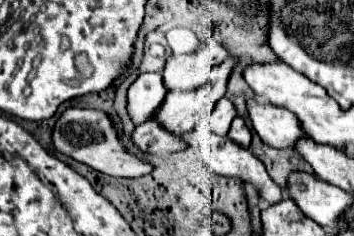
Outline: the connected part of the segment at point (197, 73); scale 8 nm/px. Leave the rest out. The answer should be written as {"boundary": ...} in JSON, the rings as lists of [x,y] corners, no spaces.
{"boundary":[[[208,39],[194,53],[172,55],[164,67],[164,83],[168,91],[188,91],[206,85],[210,67],[222,63],[226,57],[226,47],[214,39]]]}

